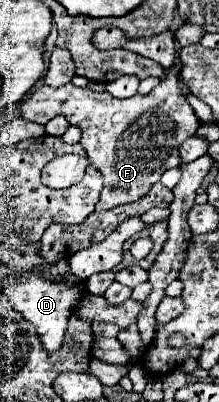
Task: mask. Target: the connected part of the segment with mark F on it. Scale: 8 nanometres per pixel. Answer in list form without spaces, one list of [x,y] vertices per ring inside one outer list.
[[[170,69],[162,83],[148,95],[136,93],[128,99],[116,99],[106,91],[94,93],[72,83],[56,89],[42,85],[28,101],[22,103],[20,115],[26,121],[42,125],[56,115],[64,115],[70,125],[82,129],[80,143],[86,149],[86,159],[90,165],[98,167],[104,177],[104,189],[100,193],[100,201],[96,203],[96,211],[114,209],[146,195],[150,187],[160,181],[160,175],[166,169],[180,165],[178,147],[200,127],[194,109],[188,105],[180,89],[176,69]]]

